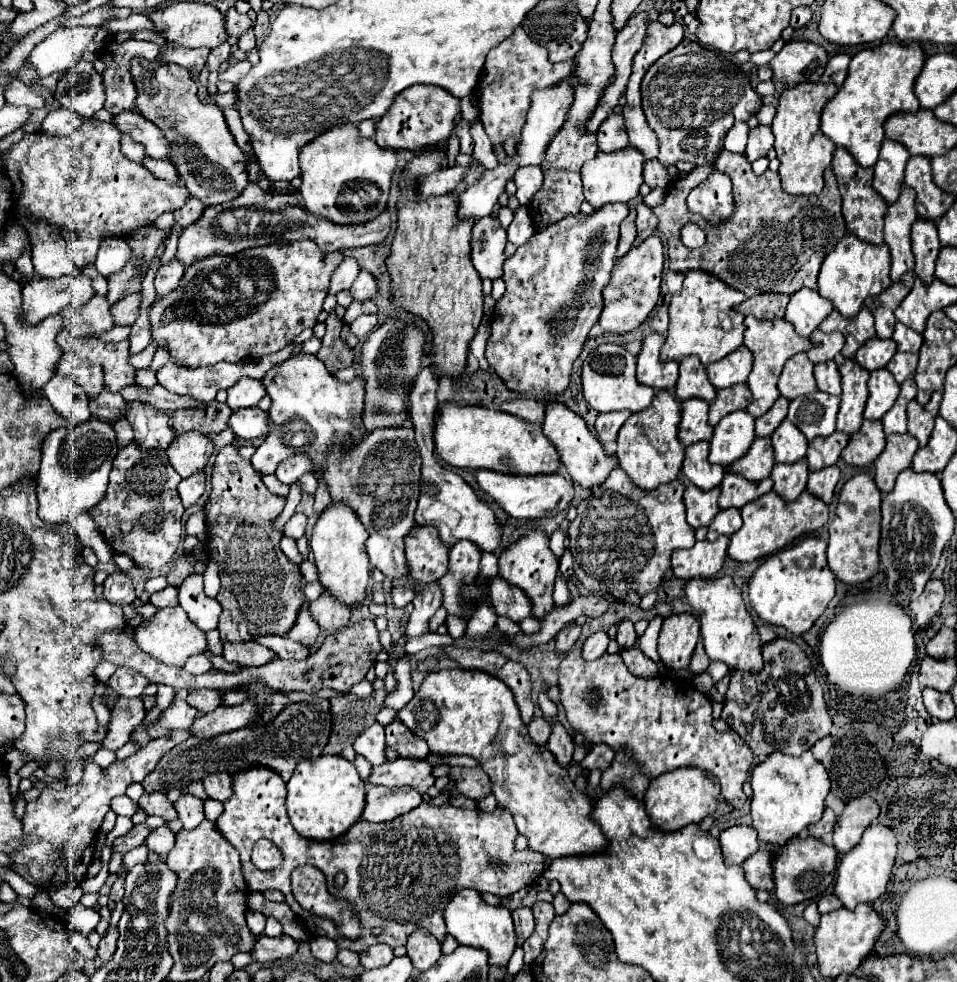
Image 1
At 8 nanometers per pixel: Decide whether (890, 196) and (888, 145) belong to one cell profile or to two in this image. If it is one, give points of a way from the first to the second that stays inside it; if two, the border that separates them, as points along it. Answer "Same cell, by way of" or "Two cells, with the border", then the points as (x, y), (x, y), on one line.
Same cell, by way of (897, 174)

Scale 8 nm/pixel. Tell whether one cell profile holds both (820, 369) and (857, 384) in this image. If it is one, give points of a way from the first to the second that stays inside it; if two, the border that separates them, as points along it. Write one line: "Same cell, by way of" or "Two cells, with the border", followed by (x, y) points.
Two cells, with the border (834, 360), (837, 363), (837, 366), (839, 367), (839, 372), (841, 373), (842, 378), (842, 394), (840, 396)

